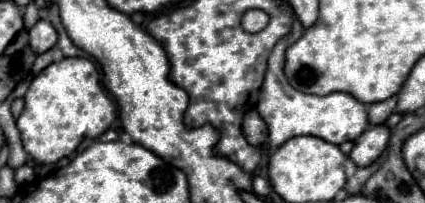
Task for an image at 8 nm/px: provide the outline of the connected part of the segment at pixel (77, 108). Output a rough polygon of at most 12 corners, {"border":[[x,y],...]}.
{"border":[[85,57],[45,67],[17,129],[41,163],[112,127],[116,107]]}

